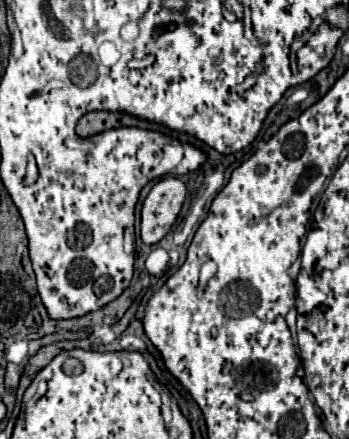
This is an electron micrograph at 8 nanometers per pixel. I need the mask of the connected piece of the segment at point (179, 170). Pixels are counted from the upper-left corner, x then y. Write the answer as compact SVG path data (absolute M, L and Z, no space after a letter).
M185 150L183 160L173 168L173 174L181 176L181 174L187 174L187 172L193 172L193 170L197 170L205 160L207 160L207 154L205 154L203 150Z

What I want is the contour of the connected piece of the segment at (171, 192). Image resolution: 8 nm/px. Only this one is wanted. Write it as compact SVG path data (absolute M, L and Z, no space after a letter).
M175 176L163 177L151 188L141 210L141 240L145 244L153 246L169 232L186 196L185 183Z

